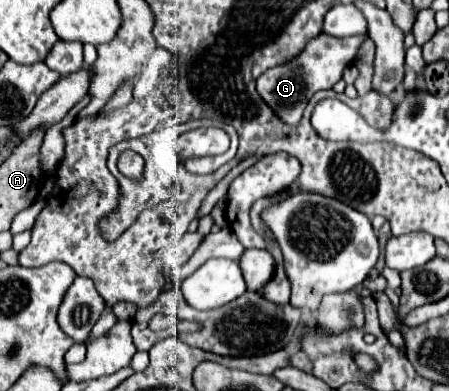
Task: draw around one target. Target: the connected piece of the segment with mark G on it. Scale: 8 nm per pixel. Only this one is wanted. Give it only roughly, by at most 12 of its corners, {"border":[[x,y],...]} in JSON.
{"border":[[323,33],[301,57],[257,79],[259,95],[285,123],[331,89],[365,35]]}

